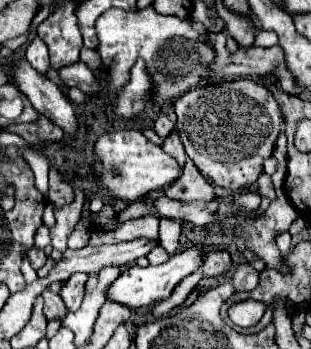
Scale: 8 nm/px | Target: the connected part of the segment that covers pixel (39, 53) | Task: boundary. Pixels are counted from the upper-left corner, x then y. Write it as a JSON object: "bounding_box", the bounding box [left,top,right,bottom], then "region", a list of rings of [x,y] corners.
{"bounding_box":[25,36,49,74],"region":[[[35,36],[35,38],[27,44],[27,48],[25,48],[25,58],[29,60],[29,64],[31,64],[33,68],[37,68],[37,70],[41,70],[43,74],[47,74],[47,70],[49,70],[49,50],[45,48],[45,42],[43,42],[39,36]]]}

